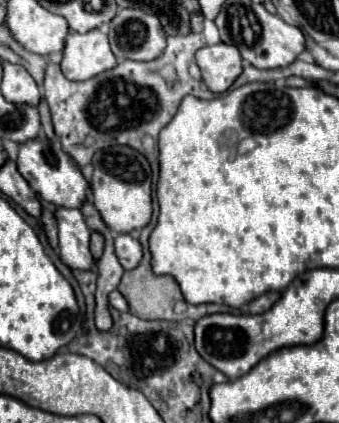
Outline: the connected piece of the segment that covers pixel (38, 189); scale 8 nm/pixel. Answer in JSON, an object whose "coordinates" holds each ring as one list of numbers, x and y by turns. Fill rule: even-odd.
{"coordinates":[[27,141,23,145,19,145,19,157,17,157,17,167,19,173,27,179,27,183,31,185,31,189,43,197,45,201,53,203,55,207,67,207,67,209,79,209,85,201,87,201,87,189,89,183,87,179,81,175,79,167,75,167,69,159,69,155,65,151,61,151,59,143,51,143,51,141]]}

